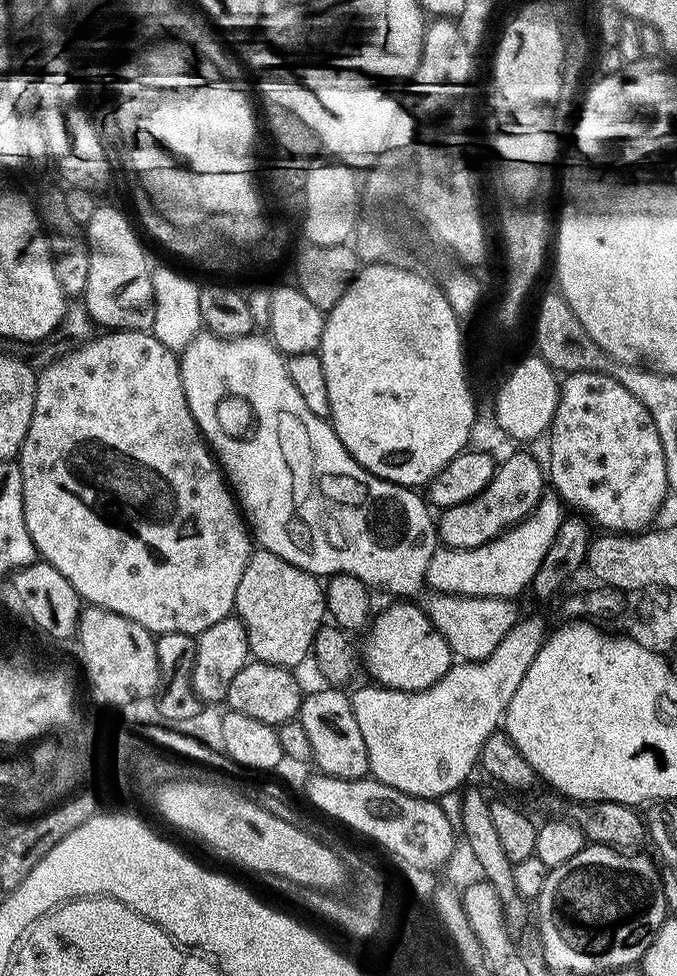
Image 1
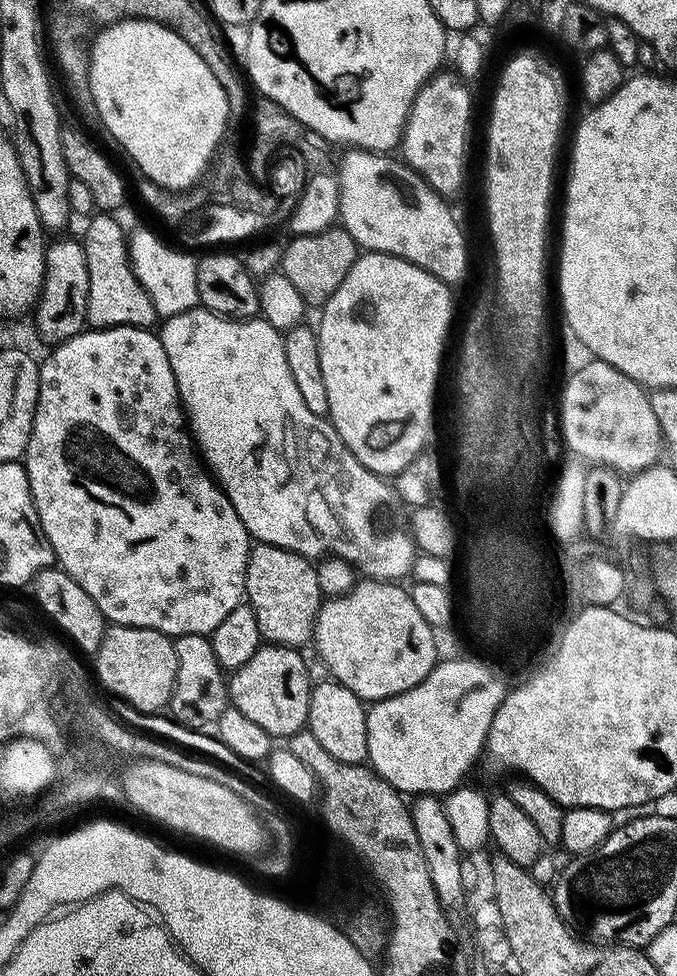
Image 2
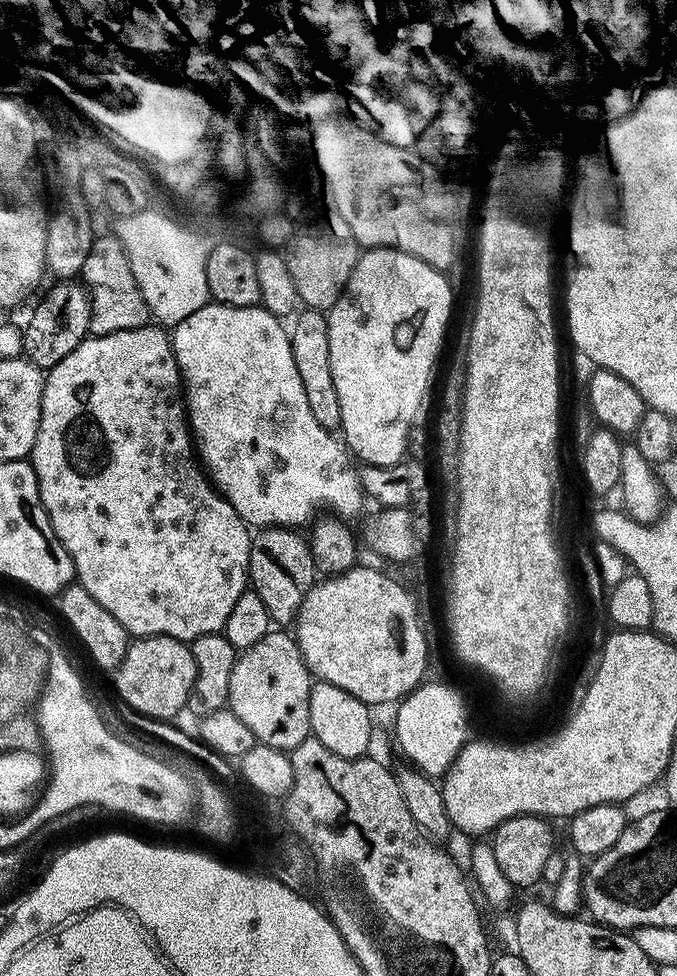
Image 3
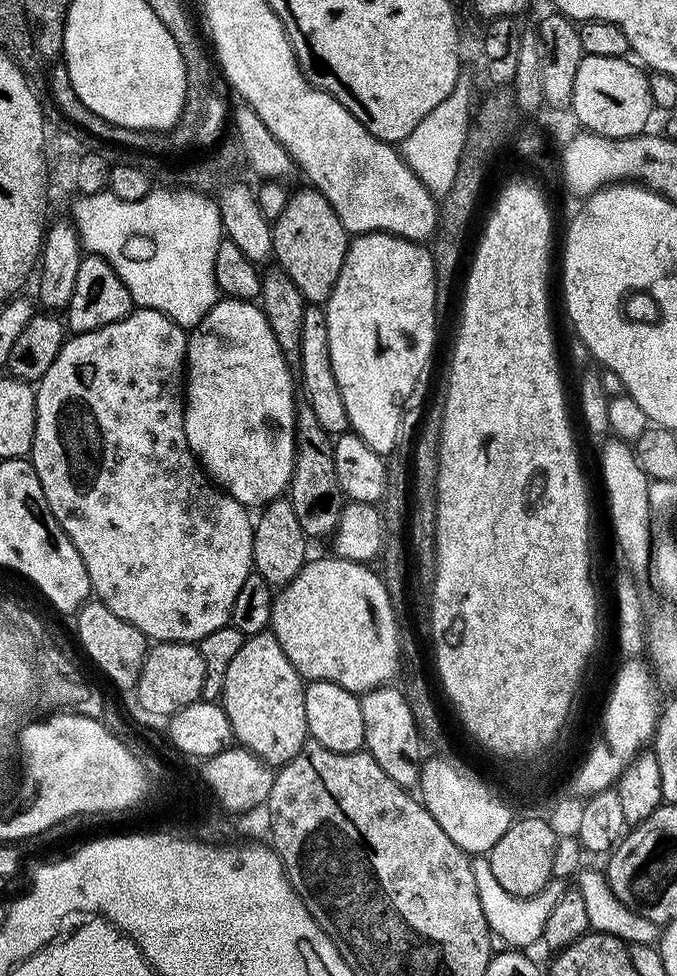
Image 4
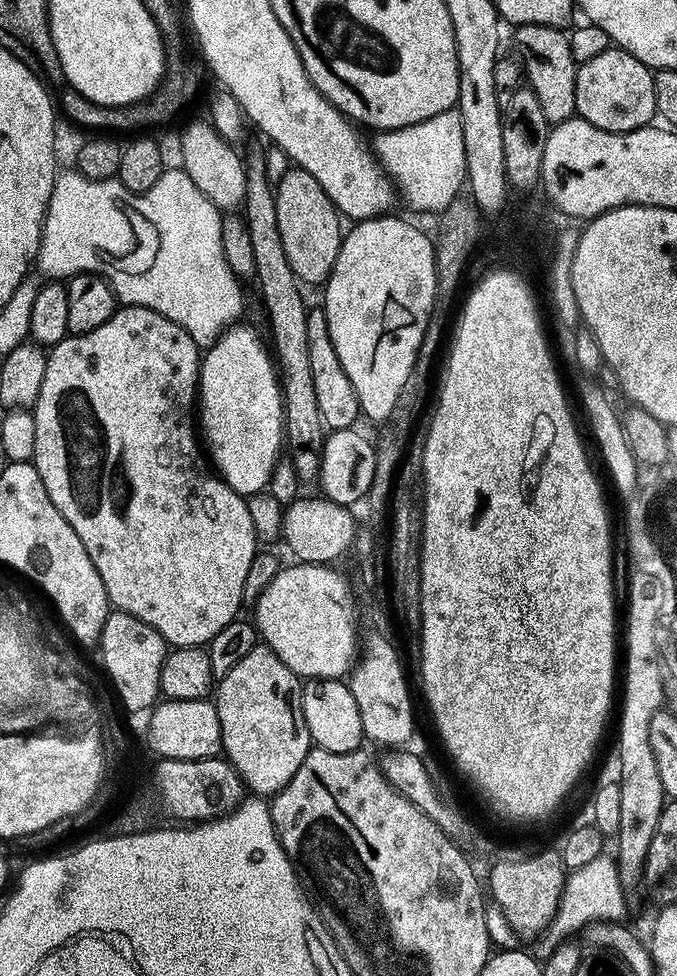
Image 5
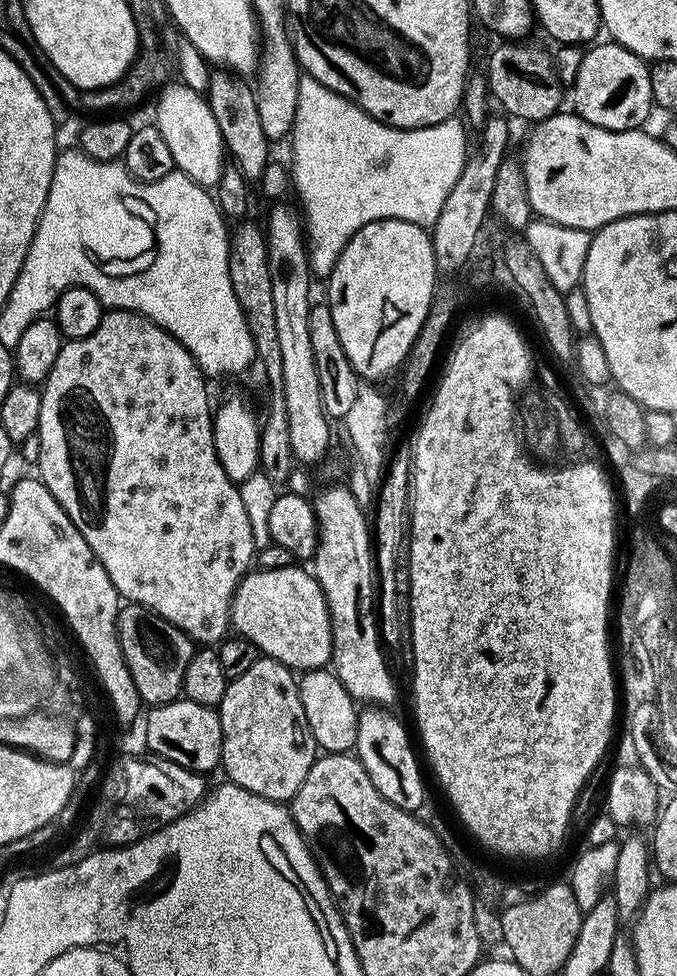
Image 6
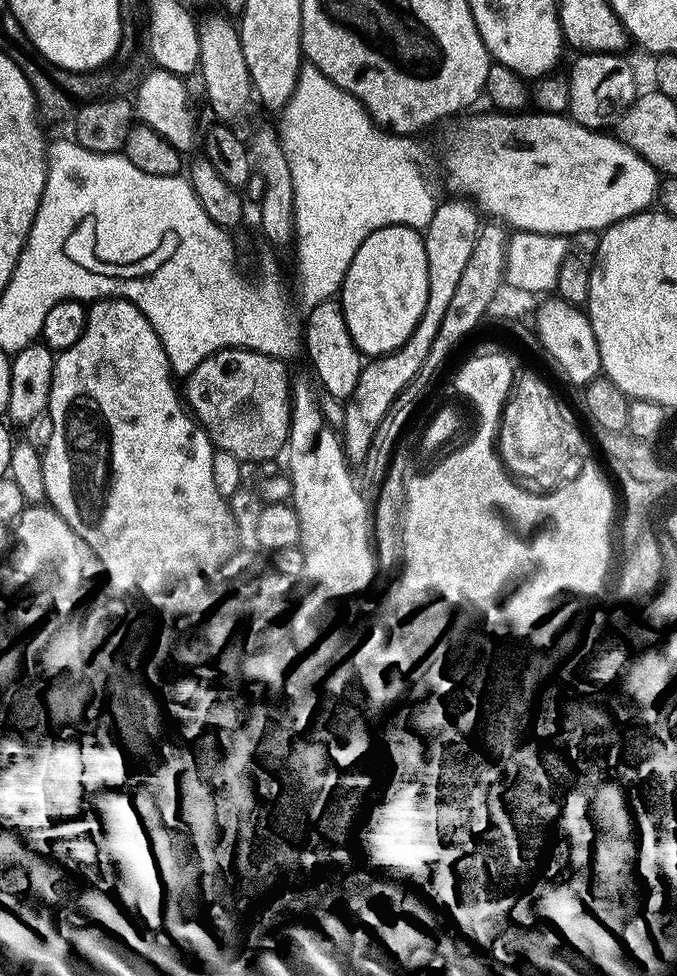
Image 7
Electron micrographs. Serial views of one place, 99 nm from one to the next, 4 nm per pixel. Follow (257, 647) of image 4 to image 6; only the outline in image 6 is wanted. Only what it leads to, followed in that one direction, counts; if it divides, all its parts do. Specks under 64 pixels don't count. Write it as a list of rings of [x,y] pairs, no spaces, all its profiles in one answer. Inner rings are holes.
[[[261,656],[244,669],[242,675],[233,677],[223,692],[217,712],[222,722],[223,754],[221,769],[231,783],[242,786],[267,800],[276,803],[290,802],[301,789],[310,772],[310,766],[318,758],[316,739],[310,733],[302,707],[299,681],[295,673],[276,659]]]

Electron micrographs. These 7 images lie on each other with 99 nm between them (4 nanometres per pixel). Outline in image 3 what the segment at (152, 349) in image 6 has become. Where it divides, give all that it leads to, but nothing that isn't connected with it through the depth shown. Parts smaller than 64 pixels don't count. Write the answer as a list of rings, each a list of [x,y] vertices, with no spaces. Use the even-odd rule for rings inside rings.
[[[152,327],[122,330],[105,336],[89,335],[77,348],[70,350],[70,354],[62,358],[62,362],[47,369],[40,425],[30,463],[38,478],[38,490],[50,526],[54,526],[54,534],[58,534],[62,546],[66,546],[76,571],[75,579],[87,590],[90,598],[94,598],[98,606],[110,610],[110,614],[114,614],[114,618],[118,618],[118,622],[122,622],[122,626],[133,637],[169,636],[175,640],[191,642],[211,632],[223,633],[226,618],[230,618],[230,610],[234,610],[234,602],[238,602],[238,598],[250,584],[248,555],[252,536],[249,525],[244,523],[234,506],[230,506],[230,502],[213,487],[198,463],[190,425],[186,419],[186,397],[182,391],[180,367],[176,365],[172,353],[169,333],[163,327]]]

